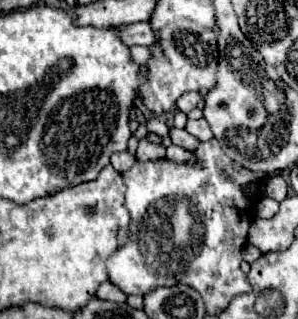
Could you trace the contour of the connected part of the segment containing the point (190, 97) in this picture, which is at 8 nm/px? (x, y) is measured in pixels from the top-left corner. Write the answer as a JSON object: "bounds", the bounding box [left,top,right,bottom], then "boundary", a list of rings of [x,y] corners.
{"bounds":[177,93,201,113],"boundary":[[[185,93],[185,95],[181,95],[177,99],[177,109],[183,111],[183,113],[189,113],[191,109],[197,107],[199,101],[201,101],[201,95],[197,95],[197,93]]]}

